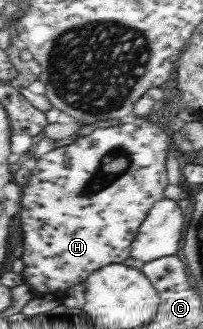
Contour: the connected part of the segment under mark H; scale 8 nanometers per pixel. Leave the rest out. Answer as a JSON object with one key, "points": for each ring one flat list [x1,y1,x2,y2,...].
{"points":[[137,117,133,122,121,123,120,125,110,126,107,128,97,128,91,134,78,138,69,144,69,146,63,146,62,148,55,148,51,151,43,154,36,159,36,167,32,170,30,180,27,185,23,186,23,192,20,196,20,221,22,227,22,260,24,262,24,270,22,275,26,279,26,284,30,286,31,290,37,293,37,295,43,295,45,293,59,293,67,291,71,286,85,283,85,280,93,273,107,266,107,264,119,264,124,260,130,258,131,243,137,234,139,226,150,208,157,202,164,198,163,192,169,184,167,180,167,168,165,162,167,162,167,152,172,150,172,138,167,135,167,132,163,127,159,127,157,123,149,121,146,117]]}

